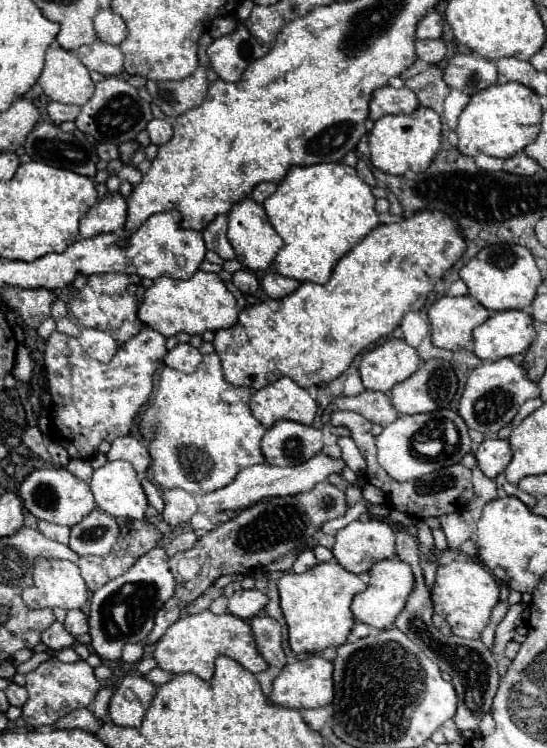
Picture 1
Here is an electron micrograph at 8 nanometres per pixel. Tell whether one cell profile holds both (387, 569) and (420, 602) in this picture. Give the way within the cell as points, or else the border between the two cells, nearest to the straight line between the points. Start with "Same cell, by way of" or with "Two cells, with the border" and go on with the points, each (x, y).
Two cells, with the border (395, 558), (410, 564), (415, 576), (414, 589), (396, 620)

